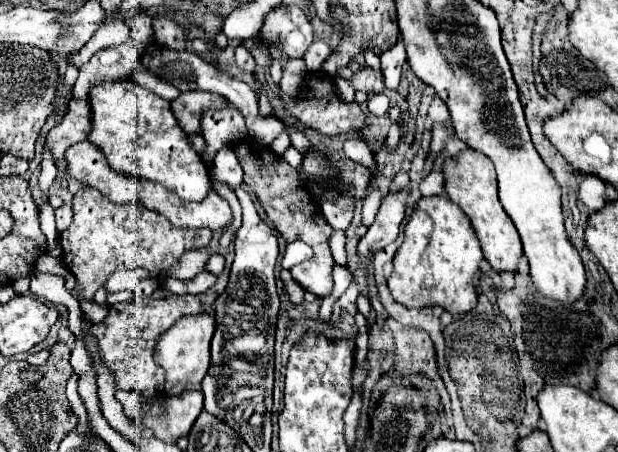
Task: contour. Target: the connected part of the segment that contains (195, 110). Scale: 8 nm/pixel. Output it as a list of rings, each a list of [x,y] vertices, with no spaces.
[[[182,92],[172,100],[172,112],[186,134],[202,134],[200,118],[208,110],[222,110],[226,98],[212,92]]]

